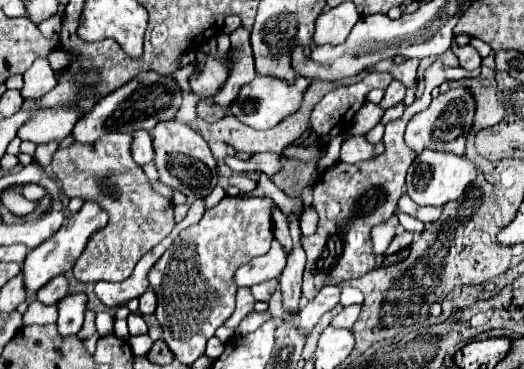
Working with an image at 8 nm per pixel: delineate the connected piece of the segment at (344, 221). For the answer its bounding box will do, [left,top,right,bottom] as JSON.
[301,60,481,300]

